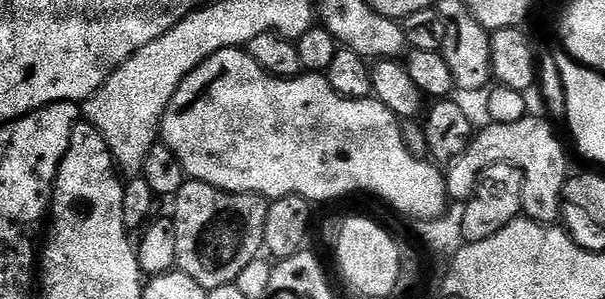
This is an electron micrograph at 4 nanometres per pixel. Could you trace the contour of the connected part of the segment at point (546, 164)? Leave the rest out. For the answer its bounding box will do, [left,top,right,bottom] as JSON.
[446,117,570,224]

